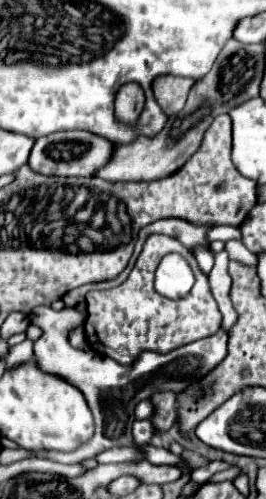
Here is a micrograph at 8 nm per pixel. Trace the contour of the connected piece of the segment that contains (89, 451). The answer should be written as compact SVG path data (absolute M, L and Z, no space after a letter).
M36 307L32 313L32 323L36 323L42 329L42 337L34 343L34 355L40 369L46 373L54 373L70 381L74 387L82 391L86 397L94 421L96 421L96 433L94 437L78 447L72 453L54 453L54 451L34 451L38 459L58 461L58 463L82 463L86 459L96 457L98 453L112 449L112 447L128 447L132 445L132 423L134 423L134 409L142 399L150 399L154 393L180 393L196 379L202 379L212 371L212 367L218 367L224 361L224 355L228 355L226 341L228 333L220 329L216 335L210 335L206 339L188 343L180 349L174 349L170 353L156 353L156 351L142 351L140 357L130 365L120 365L110 357L98 355L98 353L84 353L74 347L70 347L68 334L75 327L82 326L86 315L82 311L76 311L72 307L66 307L64 311L54 311L52 307Z

